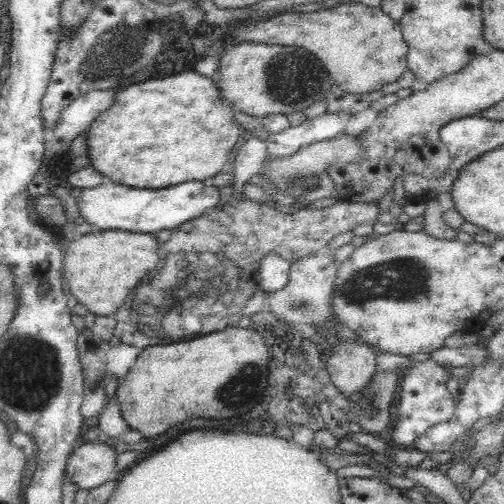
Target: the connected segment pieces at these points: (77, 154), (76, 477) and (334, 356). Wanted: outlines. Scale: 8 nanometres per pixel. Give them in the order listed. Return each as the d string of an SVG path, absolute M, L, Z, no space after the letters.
M47 130L44 133L44 156L40 162L40 173L48 187L70 188L68 176L72 170L91 166L86 144L86 132L80 132L74 136L74 140L66 142L54 136L53 131Z
M84 442L80 448L74 449L68 457L65 474L67 474L67 477L72 482L76 483L78 488L88 491L109 480L119 479L122 473L117 472L117 453L118 449L112 448L110 442L104 442L102 444L98 444L98 442Z
M344 341L335 344L332 353L325 357L331 384L348 402L355 401L358 394L368 390L375 374L376 357L367 344Z

